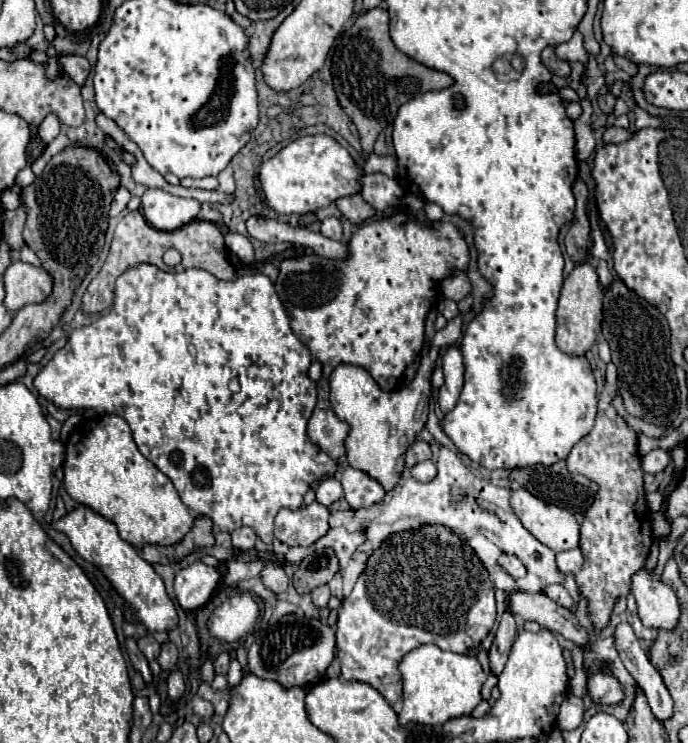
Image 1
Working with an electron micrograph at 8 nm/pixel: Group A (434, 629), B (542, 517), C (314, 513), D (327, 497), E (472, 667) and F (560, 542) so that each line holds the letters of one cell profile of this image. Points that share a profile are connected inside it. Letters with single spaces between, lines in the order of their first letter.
A
B F
C
D
E

